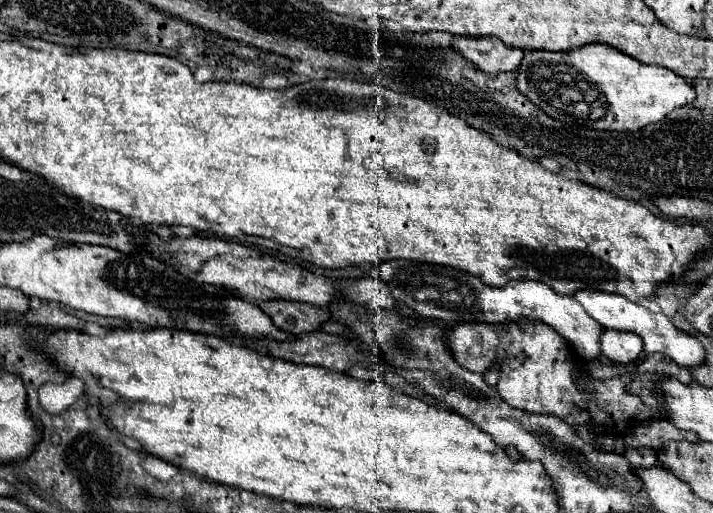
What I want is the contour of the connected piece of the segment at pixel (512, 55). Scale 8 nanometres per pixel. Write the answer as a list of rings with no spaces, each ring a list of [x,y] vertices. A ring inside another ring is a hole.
[[[457,37],[453,51],[487,75],[515,71],[523,59],[523,51],[503,45],[497,37]]]

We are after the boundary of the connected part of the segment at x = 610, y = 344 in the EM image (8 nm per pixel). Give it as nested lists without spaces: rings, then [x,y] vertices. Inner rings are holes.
[[[605,329],[599,337],[599,347],[601,355],[611,359],[613,363],[631,363],[639,359],[643,351],[643,341],[635,333]]]

